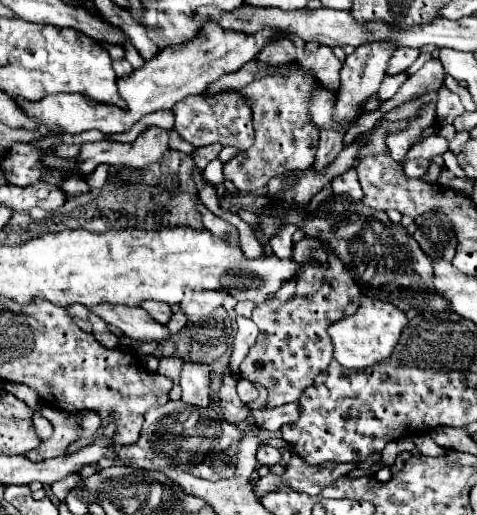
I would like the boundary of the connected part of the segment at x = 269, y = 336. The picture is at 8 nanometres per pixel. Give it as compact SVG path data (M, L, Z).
M302 239L294 245L294 261L302 265L296 279L284 283L282 289L266 303L254 307L252 321L258 325L260 335L242 361L240 371L244 379L256 381L268 389L268 409L300 399L304 389L310 387L318 373L322 373L322 369L326 369L326 365L332 361L334 351L330 345L328 327L334 321L352 315L360 305L362 293L358 285L332 251L328 253L328 265L308 261L310 247L314 245L320 245L320 241Z

